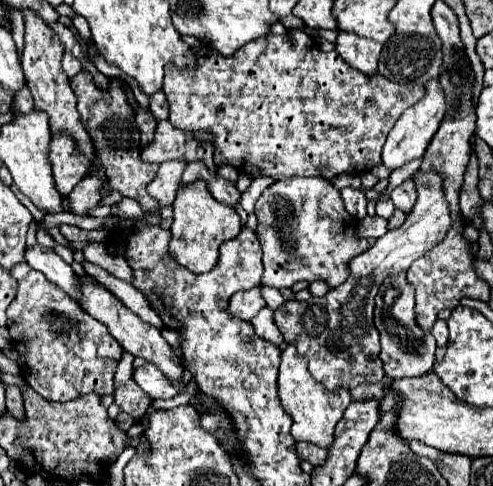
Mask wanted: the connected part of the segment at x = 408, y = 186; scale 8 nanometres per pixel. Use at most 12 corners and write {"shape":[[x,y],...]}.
{"shape":[[412,179],[392,191],[390,199],[398,211],[408,215],[416,201]]}

